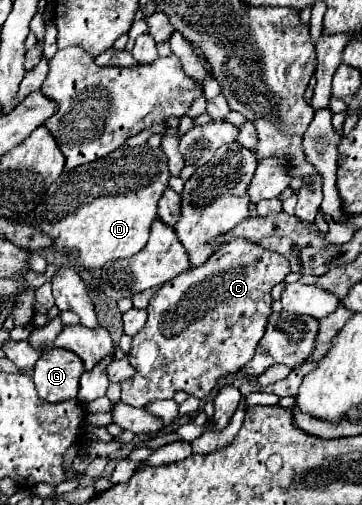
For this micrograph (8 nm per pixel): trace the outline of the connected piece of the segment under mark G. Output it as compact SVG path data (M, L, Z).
M46 348L34 366L32 378L42 400L62 402L76 398L82 372L84 362L76 354L64 348Z

